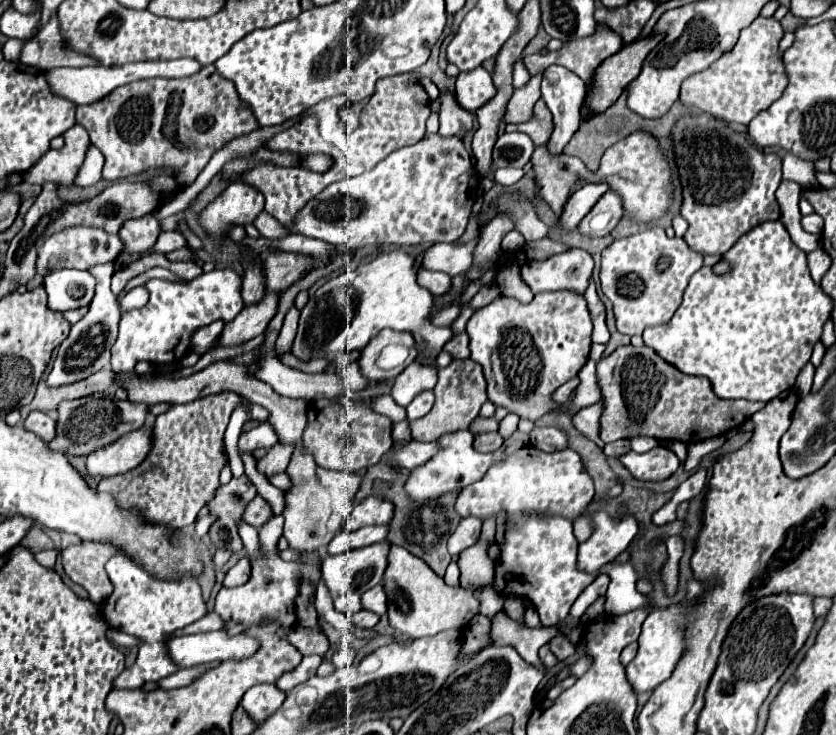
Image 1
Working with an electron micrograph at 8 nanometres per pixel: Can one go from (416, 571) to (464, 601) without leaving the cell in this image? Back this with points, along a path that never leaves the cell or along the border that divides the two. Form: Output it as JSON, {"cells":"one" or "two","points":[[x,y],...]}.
{"cells":"one","points":[[458,603]]}

